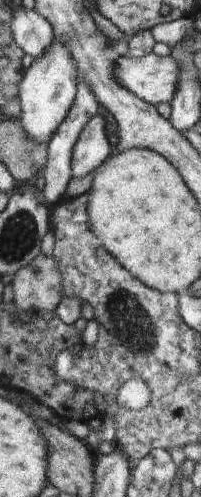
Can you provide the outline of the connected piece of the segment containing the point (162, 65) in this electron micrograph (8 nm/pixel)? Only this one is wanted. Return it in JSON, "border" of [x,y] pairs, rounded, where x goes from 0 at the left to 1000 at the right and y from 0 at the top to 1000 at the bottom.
{"border":[[[746,107],[701,119],[617,113],[592,115],[567,125],[577,161],[587,167],[612,169],[667,193],[751,211],[811,205],[851,207],[881,183],[900,151],[900,133],[856,111],[811,115]]]}

